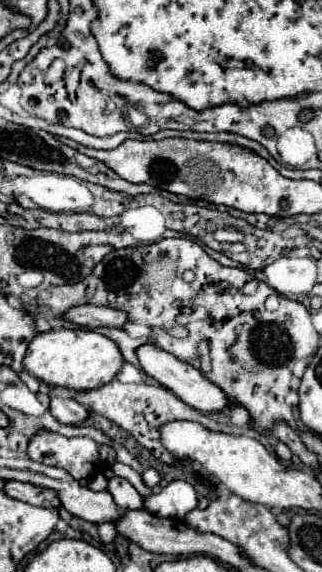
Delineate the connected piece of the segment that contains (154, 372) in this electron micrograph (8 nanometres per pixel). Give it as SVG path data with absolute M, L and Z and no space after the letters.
M147 342L147 344L141 344L137 350L135 350L137 358L139 358L139 366L151 376L155 378L161 386L165 386L167 390L171 390L177 398L181 398L183 402L187 402L189 406L197 408L197 410L221 410L225 406L231 408L231 418L233 418L233 424L235 426L243 426L243 424L249 424L249 412L241 406L231 406L231 402L225 398L225 394L215 386L211 384L197 368L193 368L191 364L187 362L181 362L179 358L175 358L173 354L165 352L163 348L159 348L155 342Z

